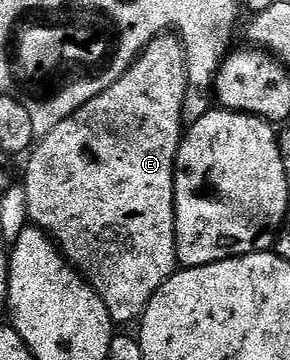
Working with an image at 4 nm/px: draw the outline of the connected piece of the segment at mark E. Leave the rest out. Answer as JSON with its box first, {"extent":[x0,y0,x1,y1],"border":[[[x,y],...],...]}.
{"extent":[21,32,186,326],"border":[[[174,32],[160,33],[154,37],[143,52],[117,79],[115,85],[110,85],[101,95],[89,99],[73,115],[69,115],[53,131],[38,138],[37,144],[30,150],[27,161],[27,174],[23,177],[21,188],[27,204],[27,216],[30,224],[36,229],[42,229],[59,247],[60,253],[79,270],[80,277],[97,291],[101,303],[109,311],[112,322],[116,326],[138,322],[153,295],[177,271],[177,258],[175,256],[175,157],[179,153],[179,143],[183,139],[185,126],[182,121],[182,107],[186,91],[186,63],[183,51],[183,42]]]}

